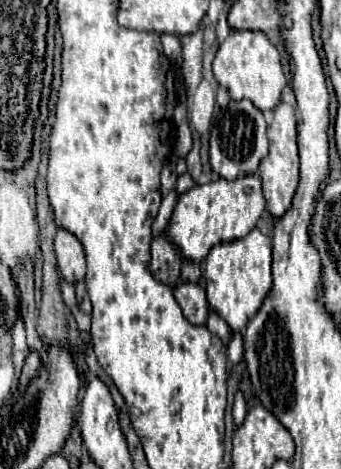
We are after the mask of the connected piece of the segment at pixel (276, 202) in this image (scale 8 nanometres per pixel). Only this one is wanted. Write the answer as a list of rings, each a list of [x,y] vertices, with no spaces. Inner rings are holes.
[[[280,102],[274,110],[274,120],[268,126],[268,140],[270,140],[270,154],[260,162],[258,172],[262,174],[262,192],[266,198],[266,210],[274,218],[282,218],[292,204],[294,190],[298,188],[300,172],[298,172],[298,130],[294,118],[294,106],[288,102]]]

